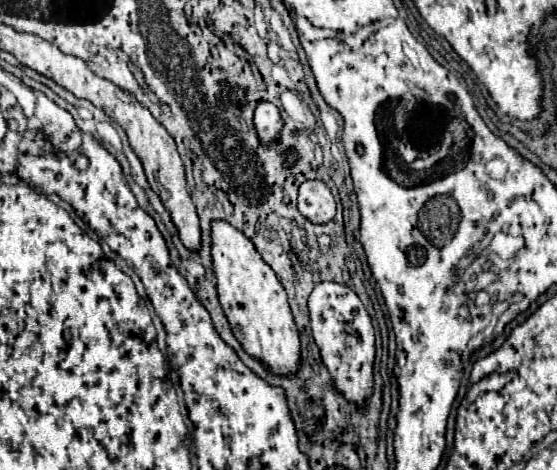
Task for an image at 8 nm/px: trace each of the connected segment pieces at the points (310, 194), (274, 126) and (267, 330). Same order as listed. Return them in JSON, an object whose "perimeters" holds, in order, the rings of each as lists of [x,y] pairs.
{"perimeters":[[[[309,180],[299,186],[299,212],[312,223],[325,224],[335,218],[336,201],[321,180]]],[[[263,102],[255,110],[255,128],[259,132],[259,138],[263,144],[275,140],[279,136],[279,128],[283,126],[283,120],[279,116],[279,110],[271,102]]],[[[211,224],[211,238],[219,302],[229,320],[233,336],[241,342],[243,350],[263,362],[269,372],[281,378],[295,376],[301,368],[301,344],[291,308],[287,304],[287,294],[279,278],[255,252],[251,240],[247,240],[239,230],[231,228],[231,224]]]]}

